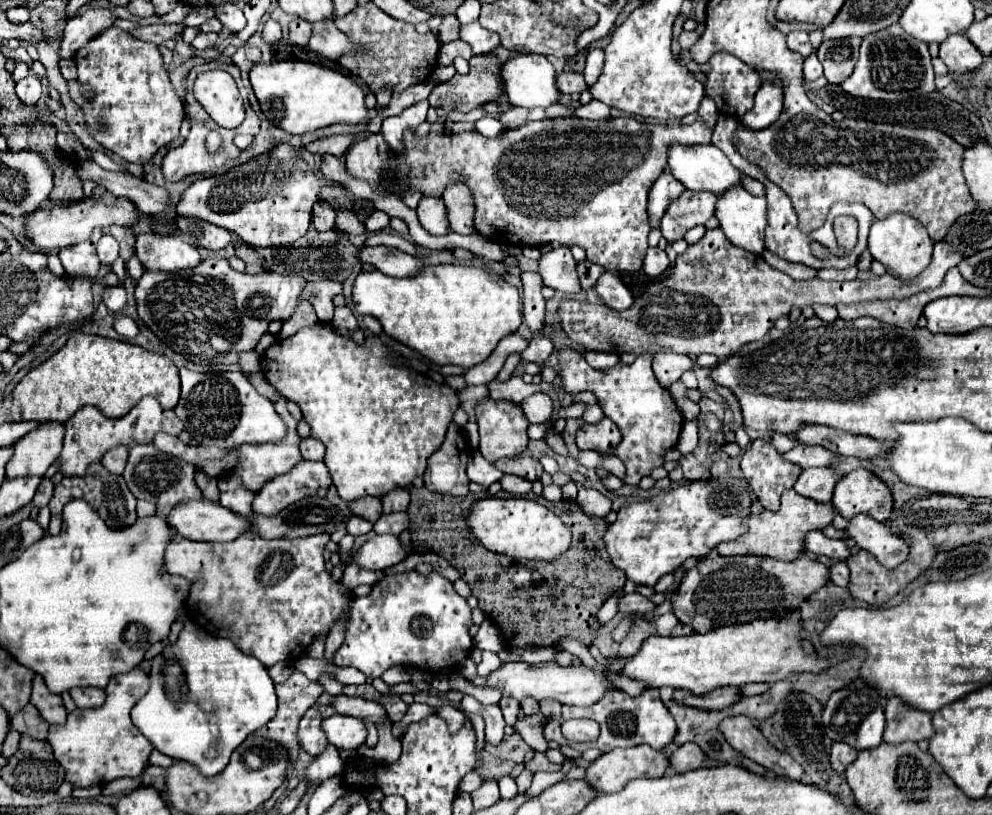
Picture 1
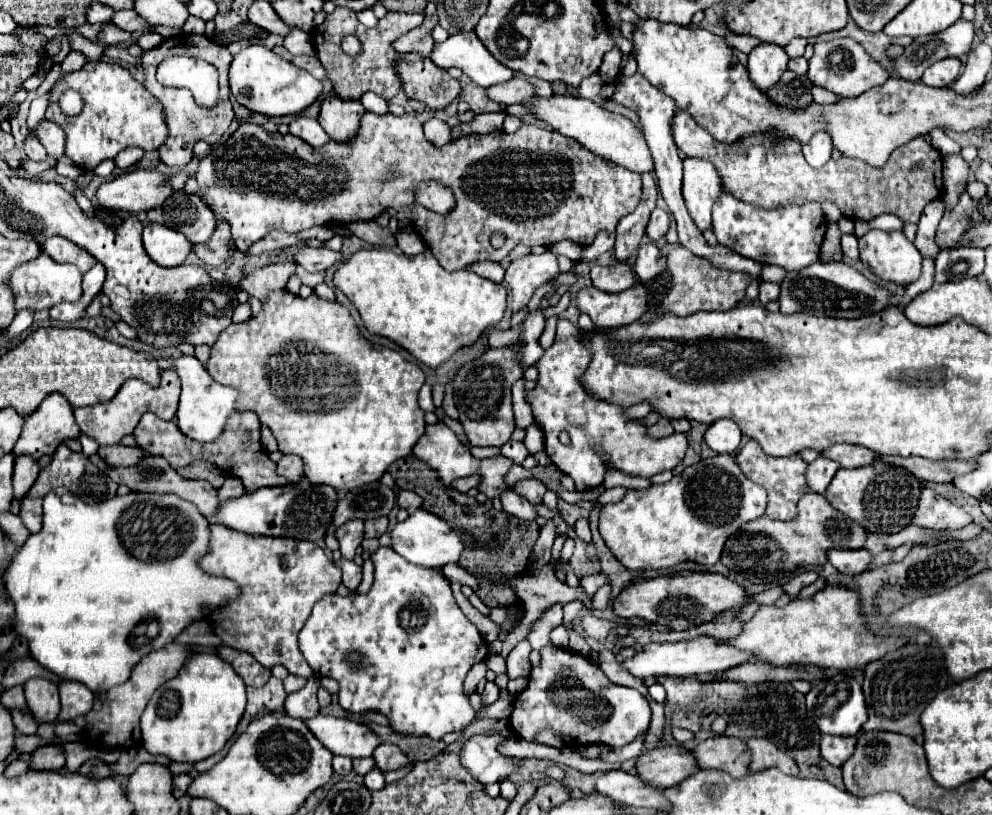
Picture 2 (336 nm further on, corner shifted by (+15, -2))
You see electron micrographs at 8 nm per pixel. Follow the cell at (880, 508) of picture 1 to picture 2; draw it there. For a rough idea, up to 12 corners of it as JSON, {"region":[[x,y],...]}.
{"region":[[902,467],[840,469],[824,497],[866,531],[910,525],[920,481]]}

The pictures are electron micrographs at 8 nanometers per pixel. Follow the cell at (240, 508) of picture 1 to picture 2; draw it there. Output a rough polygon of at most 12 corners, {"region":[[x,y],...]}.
{"region":[[226,477],[218,489],[218,499],[224,501],[246,493],[236,477]]}

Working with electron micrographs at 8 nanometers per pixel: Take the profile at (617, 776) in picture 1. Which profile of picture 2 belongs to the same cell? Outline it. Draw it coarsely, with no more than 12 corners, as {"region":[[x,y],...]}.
{"region":[[656,747],[636,775],[666,789],[698,769],[684,747]]}

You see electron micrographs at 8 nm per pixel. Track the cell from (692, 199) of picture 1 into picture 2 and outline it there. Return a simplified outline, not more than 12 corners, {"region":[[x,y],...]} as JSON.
{"region":[[656,207],[646,235],[650,241],[662,239],[670,229],[670,213]]}

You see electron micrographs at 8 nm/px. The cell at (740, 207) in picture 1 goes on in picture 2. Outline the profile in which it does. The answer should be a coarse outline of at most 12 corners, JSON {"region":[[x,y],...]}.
{"region":[[684,159],[682,195],[700,231],[712,229],[712,207],[724,191],[704,159]]}

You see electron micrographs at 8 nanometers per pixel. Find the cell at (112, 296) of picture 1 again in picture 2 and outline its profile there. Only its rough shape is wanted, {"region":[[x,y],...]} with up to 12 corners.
{"region":[[46,253],[20,265],[16,309],[76,303],[82,273]]}

